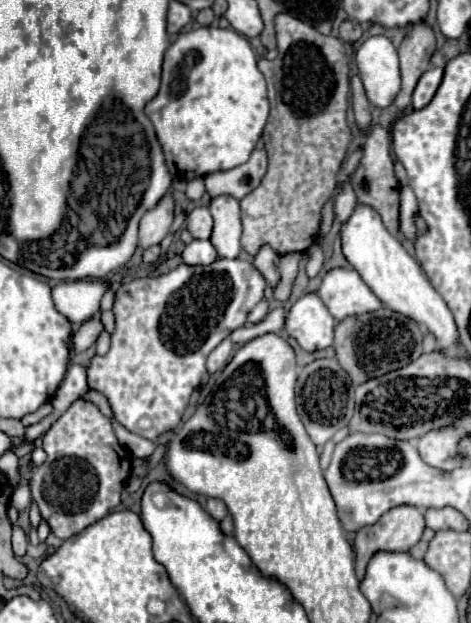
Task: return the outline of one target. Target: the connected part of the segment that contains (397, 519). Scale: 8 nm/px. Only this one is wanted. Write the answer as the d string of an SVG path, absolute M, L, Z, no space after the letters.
M401 505L401 507L395 507L395 509L387 511L377 523L367 525L367 527L363 527L361 531L357 531L353 547L355 547L355 571L357 571L359 581L363 581L367 563L371 561L371 557L373 557L377 551L391 551L391 553L395 553L395 551L409 551L409 549L421 539L423 529L425 529L423 511L417 509L417 507Z

